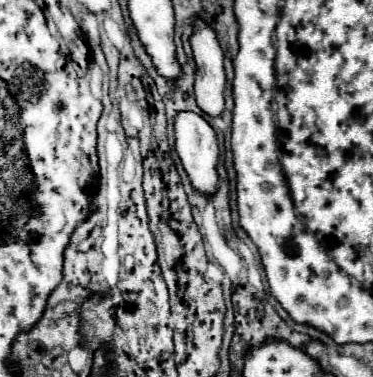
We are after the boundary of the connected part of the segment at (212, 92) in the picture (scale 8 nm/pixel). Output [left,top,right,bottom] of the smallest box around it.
[191,21,225,117]

